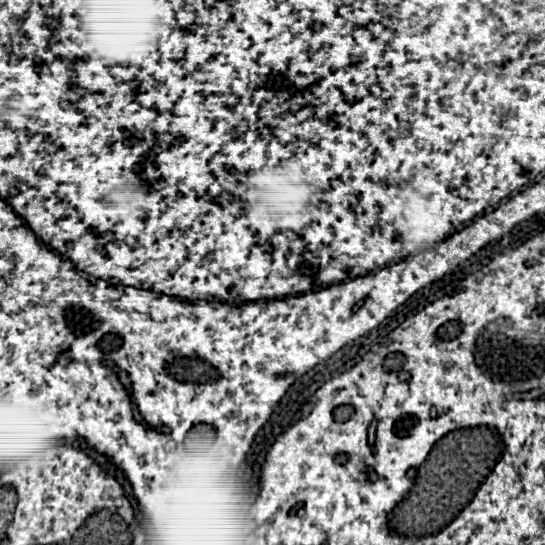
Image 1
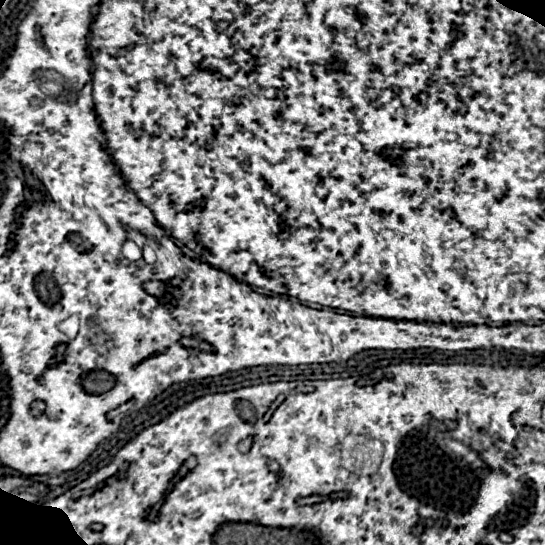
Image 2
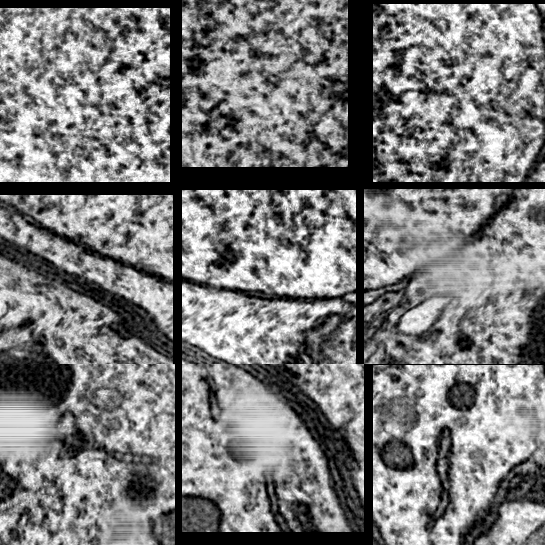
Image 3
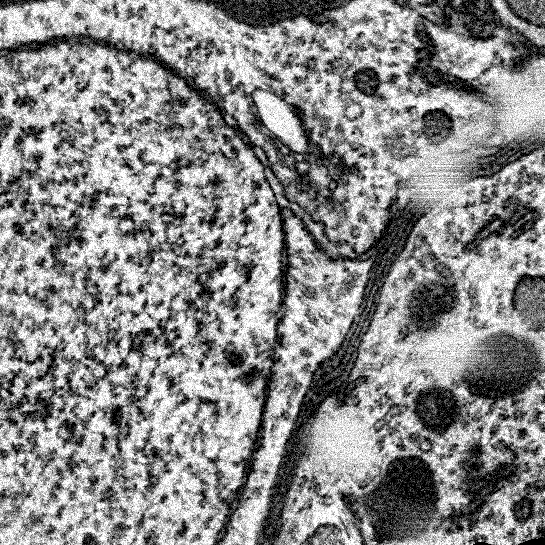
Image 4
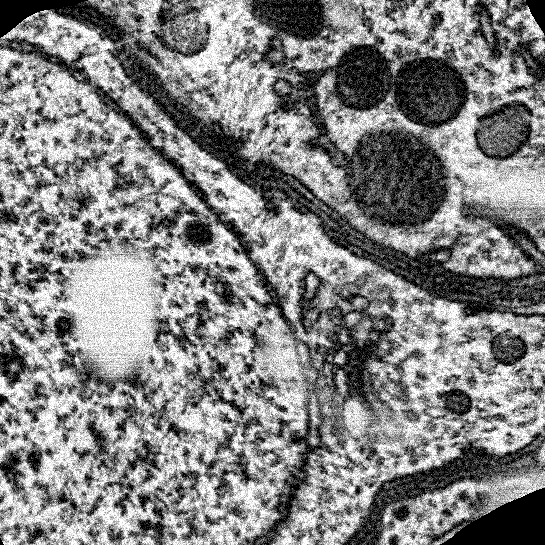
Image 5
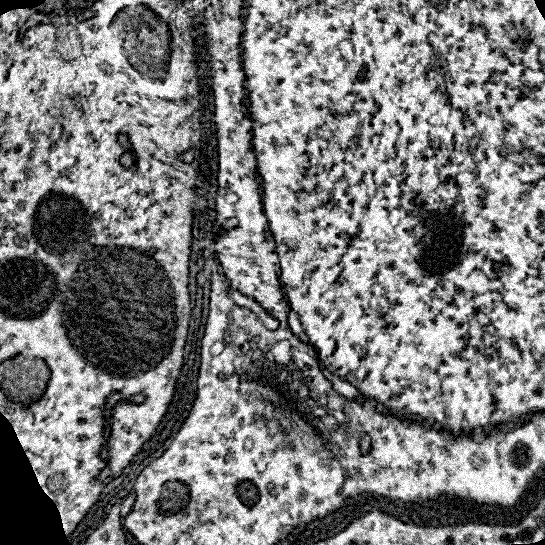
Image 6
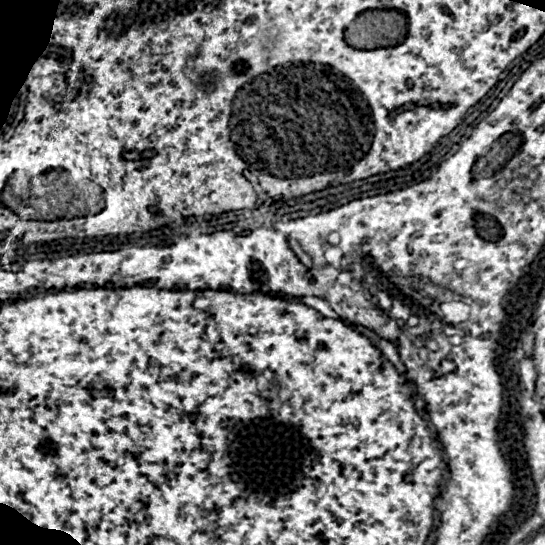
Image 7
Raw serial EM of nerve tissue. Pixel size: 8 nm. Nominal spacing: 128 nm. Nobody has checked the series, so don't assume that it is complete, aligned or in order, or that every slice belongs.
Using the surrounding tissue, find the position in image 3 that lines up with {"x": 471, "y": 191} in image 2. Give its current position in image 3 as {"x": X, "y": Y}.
{"x": 120, "y": 118}

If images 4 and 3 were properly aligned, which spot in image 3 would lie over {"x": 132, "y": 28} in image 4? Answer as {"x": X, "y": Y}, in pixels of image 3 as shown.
{"x": 544, "y": 172}

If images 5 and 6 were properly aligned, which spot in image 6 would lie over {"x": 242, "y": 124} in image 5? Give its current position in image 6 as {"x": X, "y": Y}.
{"x": 172, "y": 155}

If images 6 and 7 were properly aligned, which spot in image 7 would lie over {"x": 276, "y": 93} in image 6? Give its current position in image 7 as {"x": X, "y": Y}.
{"x": 104, "y": 305}

